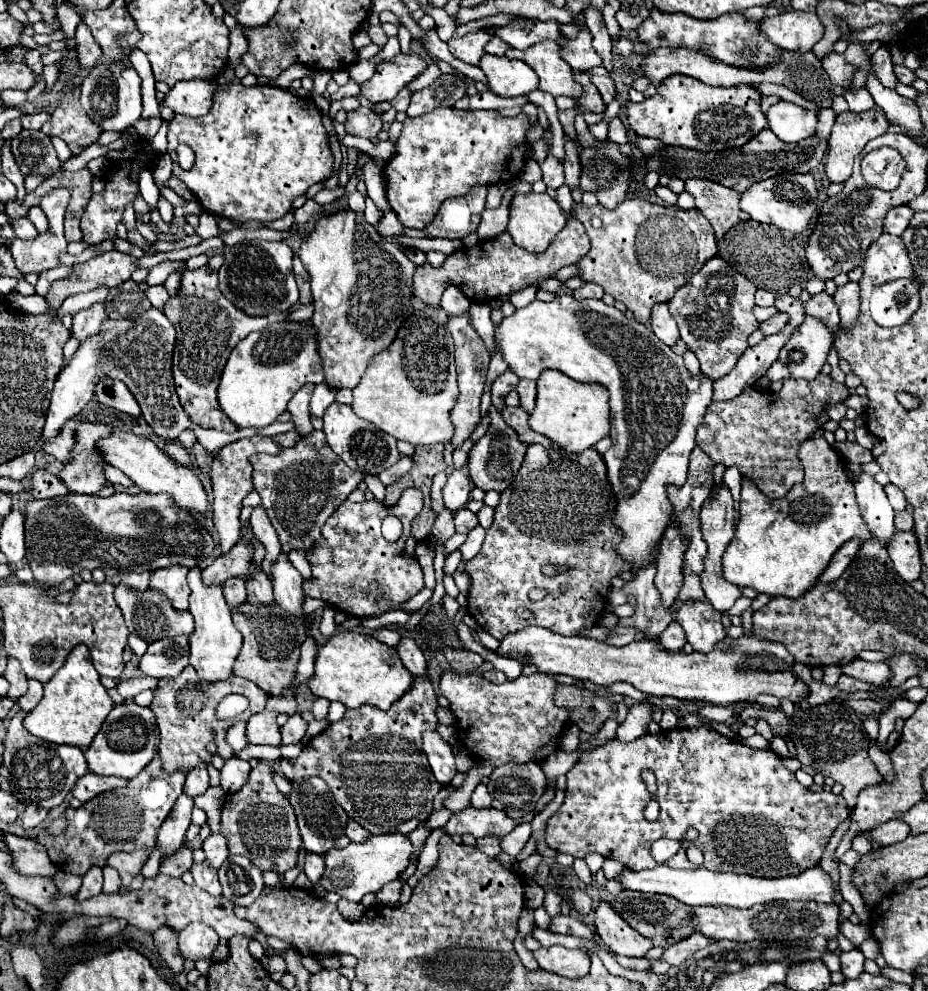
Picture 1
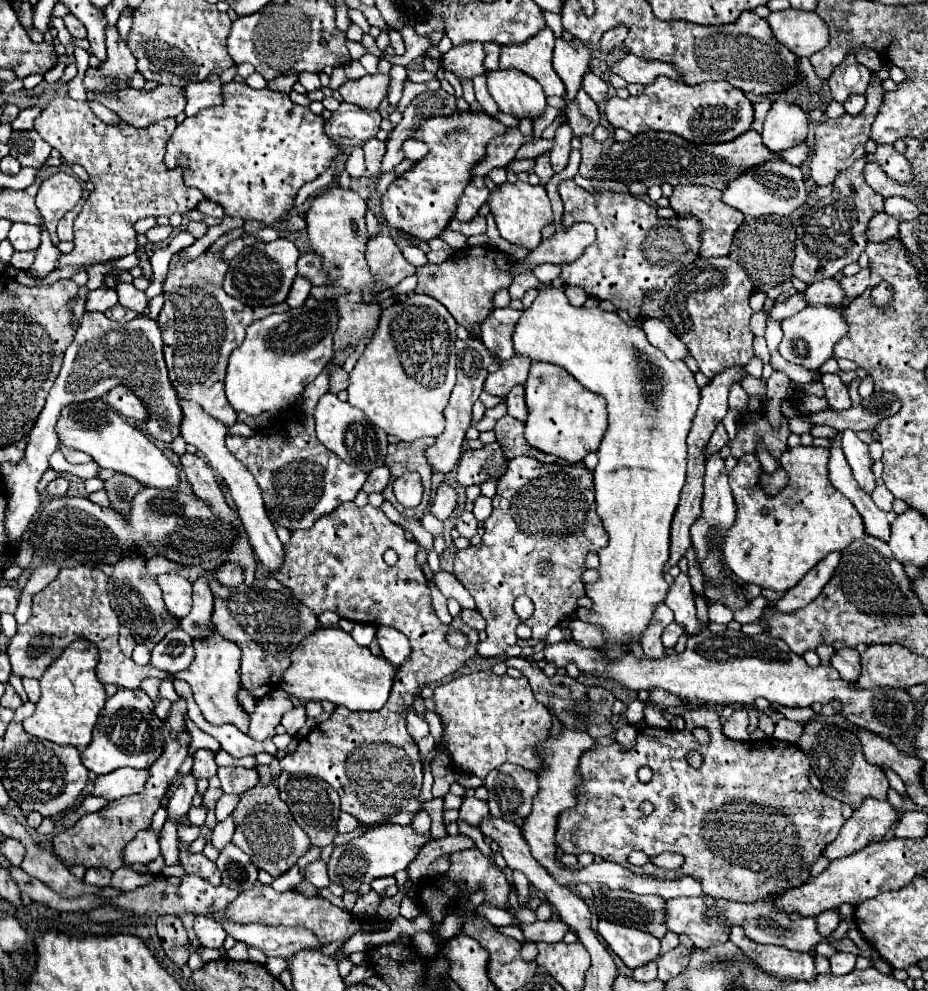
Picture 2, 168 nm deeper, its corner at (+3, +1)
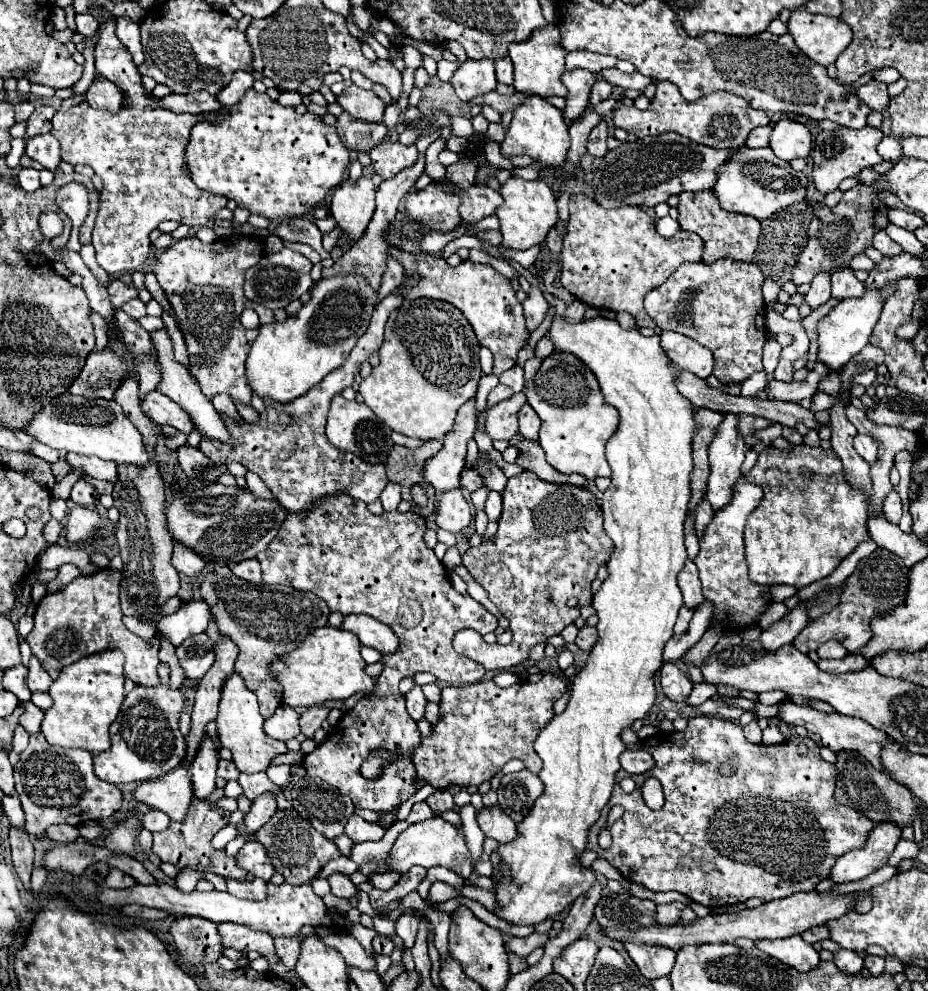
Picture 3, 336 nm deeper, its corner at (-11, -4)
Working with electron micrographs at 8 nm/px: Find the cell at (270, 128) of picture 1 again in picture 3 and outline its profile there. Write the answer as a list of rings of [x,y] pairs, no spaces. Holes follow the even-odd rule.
[[[250,88],[244,98],[228,110],[224,120],[216,124],[198,122],[192,128],[188,148],[184,150],[184,162],[198,188],[230,198],[238,204],[238,208],[246,208],[250,214],[282,222],[306,216],[324,202],[326,194],[342,182],[350,164],[350,152],[340,142],[336,126],[328,126],[320,116],[310,112],[298,114],[292,106],[280,106],[266,92],[260,94]]]

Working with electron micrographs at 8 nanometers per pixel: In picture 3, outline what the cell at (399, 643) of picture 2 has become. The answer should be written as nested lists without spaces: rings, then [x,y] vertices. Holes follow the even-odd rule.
[[[350,614],[344,618],[342,624],[344,630],[354,632],[364,646],[376,648],[382,654],[394,654],[400,646],[400,638],[394,634],[394,630],[370,616],[364,614]]]

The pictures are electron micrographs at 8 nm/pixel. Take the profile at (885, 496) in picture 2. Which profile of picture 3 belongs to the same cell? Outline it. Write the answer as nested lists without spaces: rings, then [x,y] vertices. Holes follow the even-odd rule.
[[[892,490],[886,498],[884,498],[884,514],[890,522],[898,524],[900,522],[900,516],[902,516],[902,500],[898,496],[896,490]]]

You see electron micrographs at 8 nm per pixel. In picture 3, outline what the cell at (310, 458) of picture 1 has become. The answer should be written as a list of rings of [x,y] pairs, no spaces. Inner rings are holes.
[[[408,274],[402,284],[396,288],[396,292],[388,294],[374,310],[368,330],[360,336],[354,350],[348,356],[348,362],[340,366],[340,370],[328,374],[320,386],[314,386],[304,398],[296,398],[296,402],[290,402],[288,406],[276,406],[274,402],[266,402],[266,412],[260,414],[260,420],[256,424],[236,424],[230,418],[226,420],[226,426],[232,434],[232,446],[222,442],[212,442],[208,438],[202,438],[202,452],[214,462],[224,460],[236,460],[242,466],[246,466],[250,472],[258,474],[262,482],[272,490],[272,494],[278,498],[282,508],[290,514],[310,514],[312,508],[320,502],[324,496],[332,496],[336,492],[346,492],[354,500],[362,500],[366,504],[378,500],[380,492],[386,488],[388,478],[382,464],[368,464],[356,458],[352,452],[338,450],[332,446],[326,438],[326,414],[330,408],[330,400],[342,392],[344,388],[352,386],[354,376],[360,372],[360,368],[368,362],[370,354],[376,352],[384,338],[384,324],[392,310],[396,310],[404,296],[402,290],[418,284],[422,278],[420,274]]]

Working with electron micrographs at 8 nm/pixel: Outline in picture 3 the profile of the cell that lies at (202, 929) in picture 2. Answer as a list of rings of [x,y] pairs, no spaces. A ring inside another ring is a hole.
[[[234,922],[218,924],[218,934],[220,934],[222,946],[234,948],[234,950],[246,950],[246,952],[250,950],[260,952],[260,956],[268,960],[270,970],[274,970],[276,964],[280,962],[276,948],[274,948],[274,938],[270,934],[248,930],[248,926],[240,926]]]

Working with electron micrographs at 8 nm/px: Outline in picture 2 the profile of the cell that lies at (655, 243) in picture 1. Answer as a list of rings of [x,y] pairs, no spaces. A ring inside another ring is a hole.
[[[560,181],[558,193],[564,203],[562,227],[582,221],[596,227],[596,241],[586,247],[582,257],[560,265],[560,279],[566,285],[582,287],[588,297],[610,301],[616,309],[624,309],[632,319],[640,317],[640,305],[648,289],[662,289],[668,277],[698,257],[700,223],[694,217],[660,219],[652,205],[630,193],[588,193],[574,181]]]

